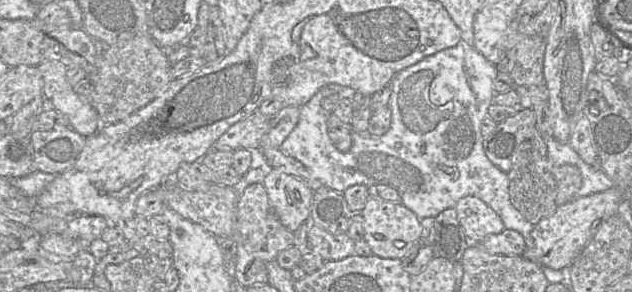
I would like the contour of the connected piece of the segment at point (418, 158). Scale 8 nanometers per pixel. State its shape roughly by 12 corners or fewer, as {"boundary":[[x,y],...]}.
{"boundary":[[463,41],[392,80],[390,129],[328,136],[325,86],[280,151],[419,219],[478,197],[534,224],[483,149],[494,64]]}

